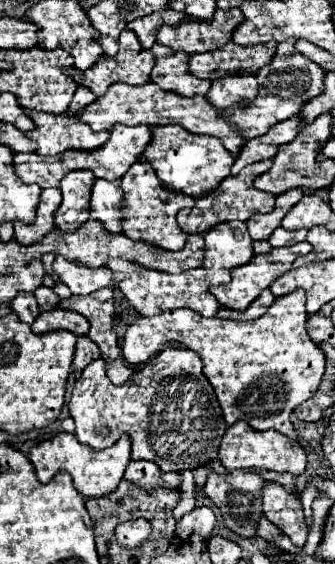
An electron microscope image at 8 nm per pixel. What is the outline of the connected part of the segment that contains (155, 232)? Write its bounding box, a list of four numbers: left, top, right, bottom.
[121,161,195,251]

